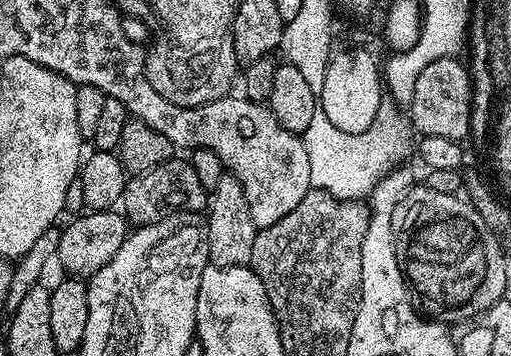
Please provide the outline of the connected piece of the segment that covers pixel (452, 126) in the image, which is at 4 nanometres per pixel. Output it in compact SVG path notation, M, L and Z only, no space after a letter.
M458 57L436 59L436 63L428 63L428 67L420 71L420 79L416 79L416 91L412 91L412 103L408 107L408 121L415 134L422 137L436 135L459 143L471 136L474 87L471 70L460 62Z

